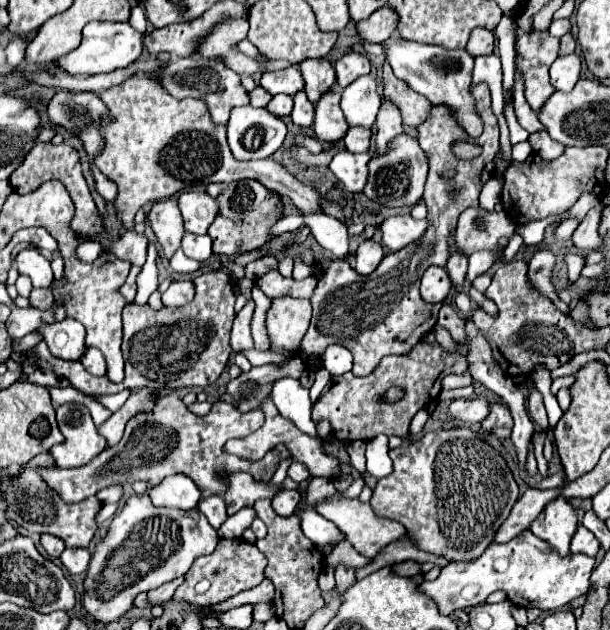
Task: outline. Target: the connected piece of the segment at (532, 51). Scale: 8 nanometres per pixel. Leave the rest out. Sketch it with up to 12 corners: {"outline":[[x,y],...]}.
{"outline":[[523,34],[515,62],[537,114],[555,92],[549,66],[559,38]]}

